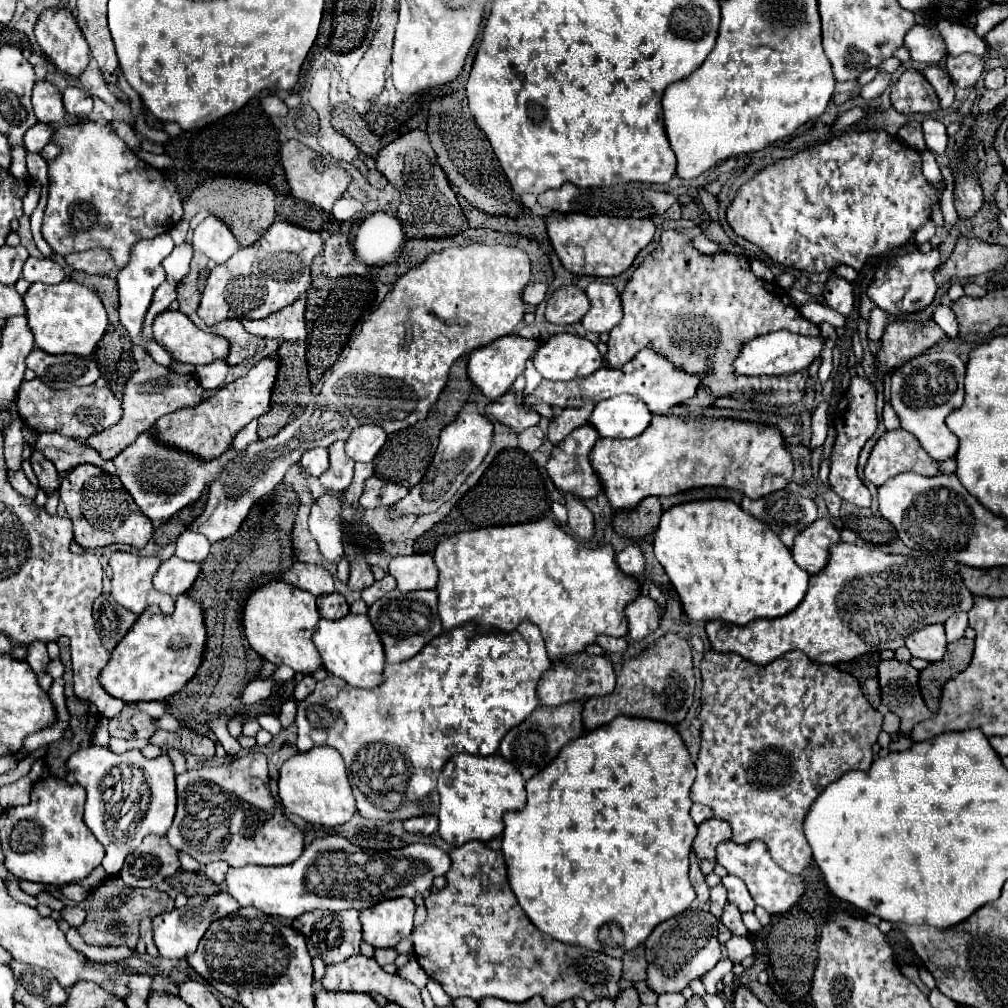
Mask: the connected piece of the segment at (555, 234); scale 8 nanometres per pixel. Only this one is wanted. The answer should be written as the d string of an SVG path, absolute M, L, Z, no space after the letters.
M549 212L545 218L549 240L561 264L573 274L589 276L619 276L625 272L635 256L653 240L655 224L649 218L609 218L585 216L581 212Z

